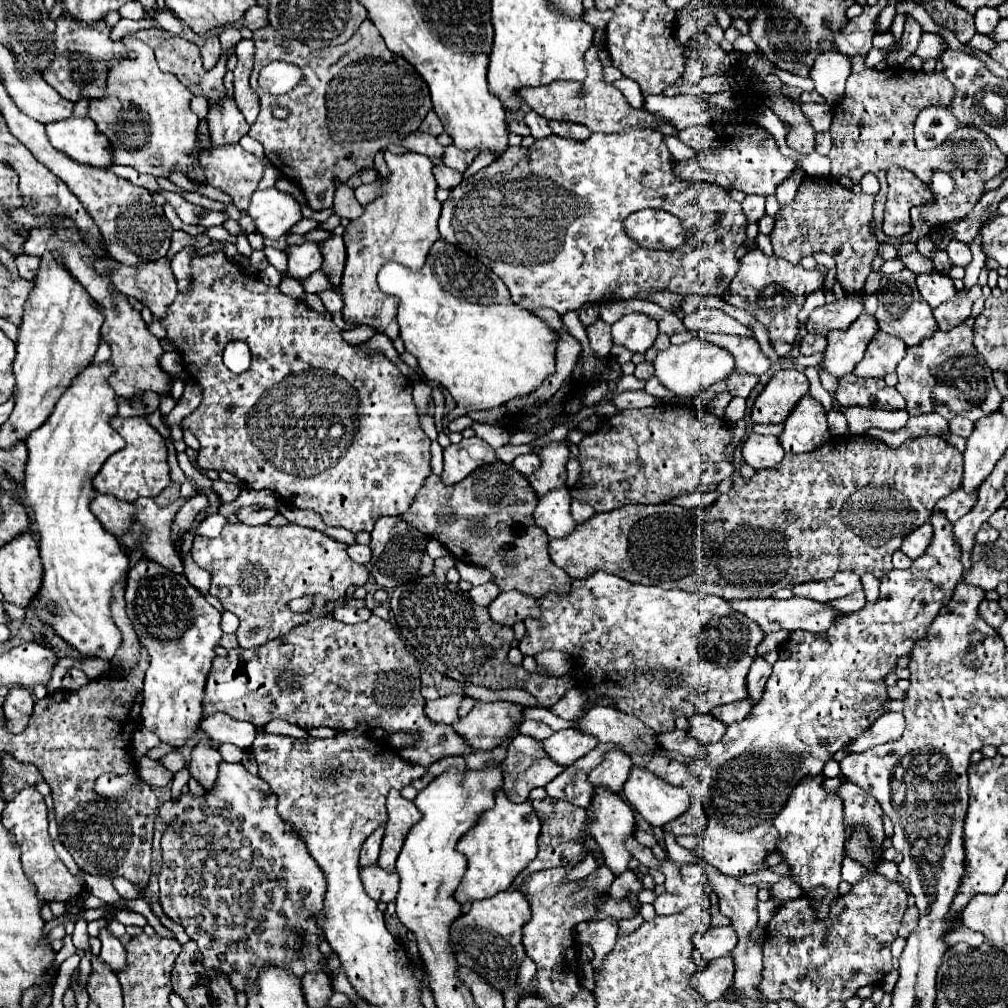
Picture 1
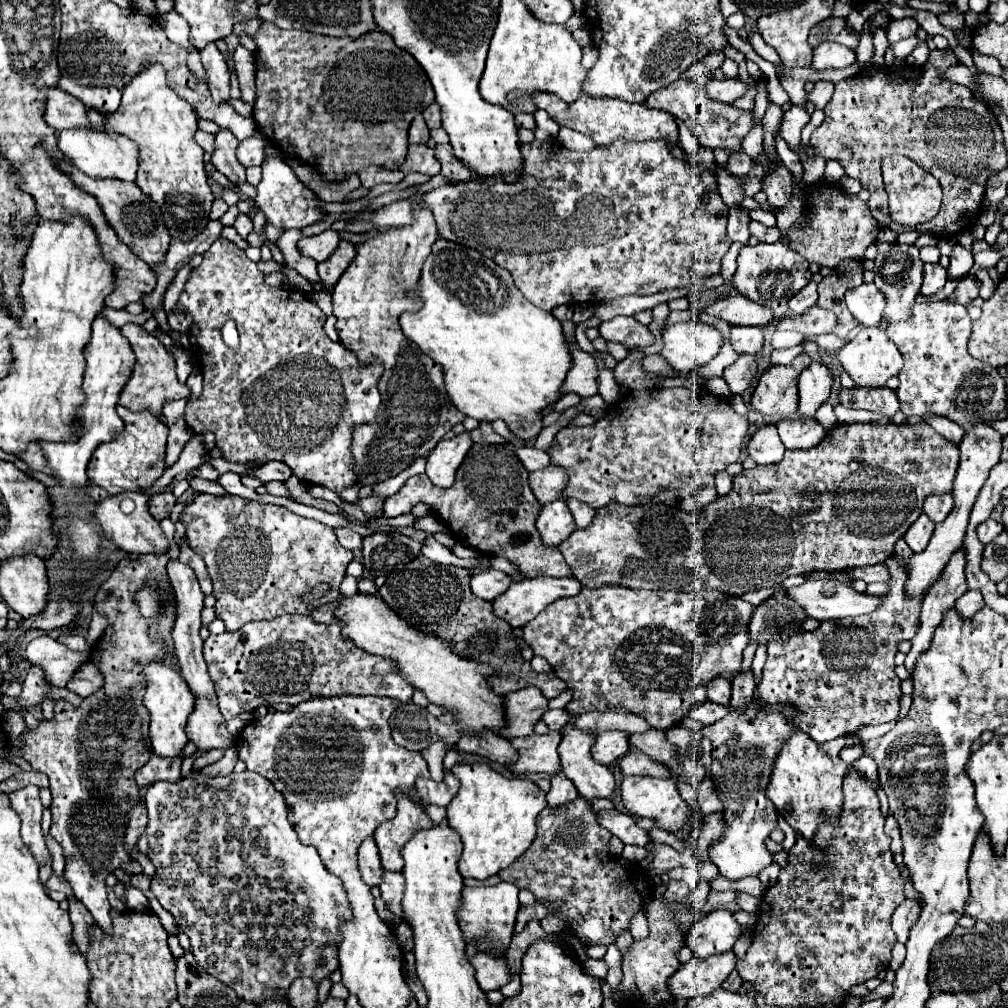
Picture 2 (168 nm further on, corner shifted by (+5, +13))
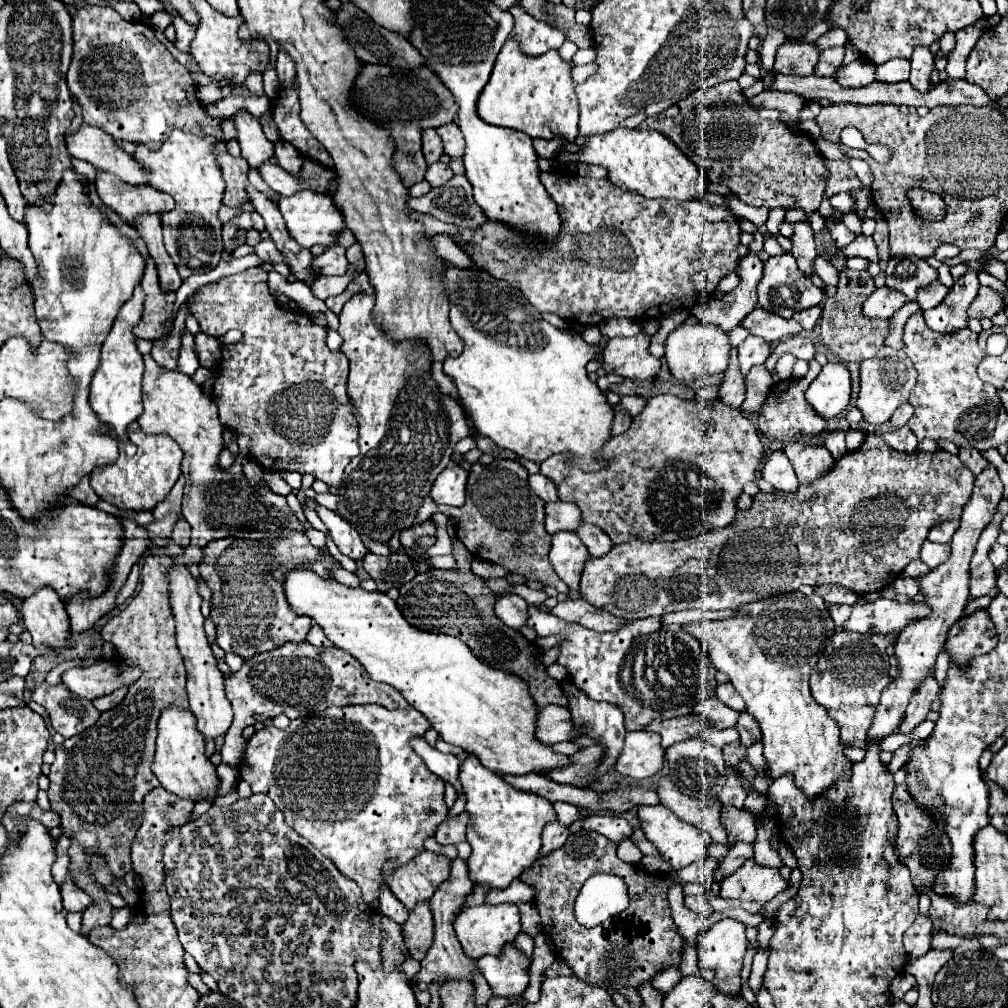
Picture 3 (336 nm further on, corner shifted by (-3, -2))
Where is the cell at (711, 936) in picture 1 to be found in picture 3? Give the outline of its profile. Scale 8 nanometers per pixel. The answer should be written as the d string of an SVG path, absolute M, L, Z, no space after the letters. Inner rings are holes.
M722 919L714 923L710 929L706 929L698 937L698 966L702 977L716 985L716 989L728 997L736 997L740 993L740 971L742 971L742 959L746 953L748 941L746 941L746 927L744 923L736 919Z

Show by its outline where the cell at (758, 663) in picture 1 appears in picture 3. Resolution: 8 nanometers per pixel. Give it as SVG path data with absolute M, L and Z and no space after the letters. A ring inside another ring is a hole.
M746 711L740 713L740 719L738 719L738 723L736 723L736 729L740 731L740 737L742 737L742 745L744 745L744 747L750 747L750 745L762 741L758 723L756 723Z

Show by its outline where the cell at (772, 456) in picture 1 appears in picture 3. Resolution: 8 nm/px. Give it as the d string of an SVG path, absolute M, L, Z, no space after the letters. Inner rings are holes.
M774 451L766 459L762 469L762 479L766 479L778 491L786 491L786 493L798 491L798 479L796 479L794 467L792 463L788 463L788 457L784 455L784 451Z

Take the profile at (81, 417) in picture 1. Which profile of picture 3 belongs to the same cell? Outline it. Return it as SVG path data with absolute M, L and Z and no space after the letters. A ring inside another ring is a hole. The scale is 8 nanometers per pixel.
M138 285L134 289L132 299L120 309L114 321L114 327L102 345L100 365L90 381L90 407L104 423L108 423L118 433L118 437L124 437L128 423L136 421L138 415L142 413L144 361L142 361L142 353L136 349L136 337L132 333L136 323L140 323L142 319L142 309L144 309L144 291Z

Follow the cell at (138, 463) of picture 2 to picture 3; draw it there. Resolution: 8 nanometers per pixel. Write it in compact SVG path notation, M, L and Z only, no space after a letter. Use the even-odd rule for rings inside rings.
M132 427L134 429L128 429L128 439L136 445L134 457L120 457L114 465L104 467L102 471L94 471L90 475L90 483L104 501L116 505L118 509L152 511L160 501L166 499L172 485L180 477L182 451L168 435L146 435L140 431L140 427Z

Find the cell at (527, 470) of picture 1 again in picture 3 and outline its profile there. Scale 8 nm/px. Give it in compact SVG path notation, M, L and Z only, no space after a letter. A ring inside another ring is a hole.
M538 473L538 475L530 475L530 487L532 487L534 493L536 493L540 499L544 499L546 503L558 499L556 485L554 485L548 477L544 477L544 475L540 475L540 473Z

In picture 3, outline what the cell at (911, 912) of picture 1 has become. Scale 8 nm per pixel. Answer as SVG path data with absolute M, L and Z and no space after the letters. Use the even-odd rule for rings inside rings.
M918 915L912 927L904 933L904 947L910 957L918 957L930 951L930 933L932 933L930 917Z

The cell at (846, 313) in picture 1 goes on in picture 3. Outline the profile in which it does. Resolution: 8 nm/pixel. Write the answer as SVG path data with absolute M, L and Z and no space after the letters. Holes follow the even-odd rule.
M796 335L792 339L782 339L776 345L776 355L782 355L782 353L790 353L796 359L812 361L812 357L814 357L814 343L808 337L804 337L804 335Z

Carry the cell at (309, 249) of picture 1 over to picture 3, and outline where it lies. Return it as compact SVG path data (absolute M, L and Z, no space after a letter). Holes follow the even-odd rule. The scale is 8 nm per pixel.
M340 245L328 247L320 257L314 257L312 265L320 271L320 275L344 275L348 271L346 249Z

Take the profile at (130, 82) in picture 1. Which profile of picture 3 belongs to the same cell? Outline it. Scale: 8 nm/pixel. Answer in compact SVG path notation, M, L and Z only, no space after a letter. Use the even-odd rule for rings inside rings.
M172 131L158 151L138 145L134 157L146 165L150 185L174 197L176 207L170 215L162 215L164 243L168 255L174 259L182 281L194 273L206 273L220 263L222 253L222 223L218 209L222 205L224 179L214 155L216 139L200 139L184 131Z

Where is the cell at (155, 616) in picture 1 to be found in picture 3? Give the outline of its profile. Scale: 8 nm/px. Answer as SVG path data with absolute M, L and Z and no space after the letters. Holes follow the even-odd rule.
M168 707L158 721L156 755L152 763L152 773L166 791L172 791L180 799L202 801L214 799L218 793L218 775L210 757L204 751L204 735L196 729L196 717L190 711Z

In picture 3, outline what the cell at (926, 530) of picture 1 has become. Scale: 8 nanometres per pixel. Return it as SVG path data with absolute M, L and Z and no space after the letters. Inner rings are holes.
M926 541L924 547L922 547L922 553L920 553L920 559L930 569L936 569L938 565L946 563L948 557L950 557L950 545L938 545L938 543L932 543L932 541Z

